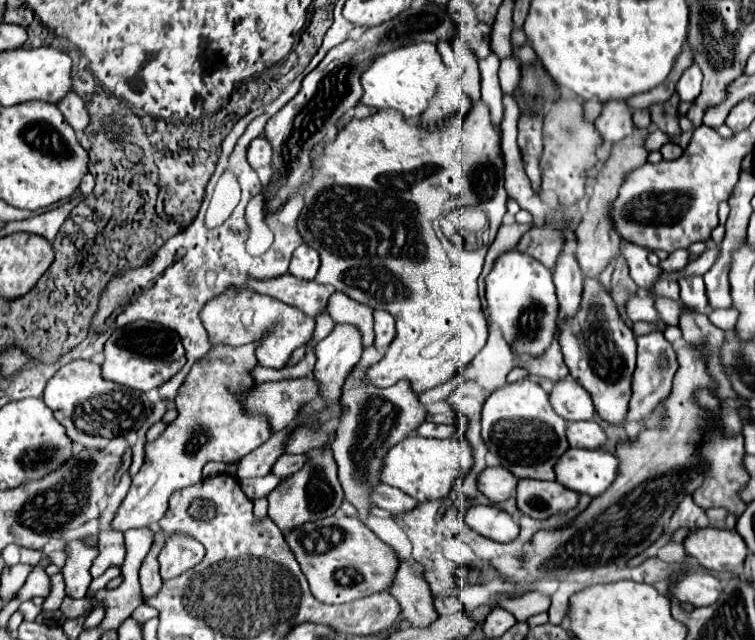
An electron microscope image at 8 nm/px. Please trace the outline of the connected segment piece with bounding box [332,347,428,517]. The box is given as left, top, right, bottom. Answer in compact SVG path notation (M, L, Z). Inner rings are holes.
M366 347L360 363L354 367L354 371L342 387L346 411L340 419L340 427L336 429L336 437L332 441L332 453L338 465L340 485L344 489L346 499L356 507L360 517L366 517L368 509L372 507L370 491L380 483L378 475L386 451L402 439L406 439L408 435L412 435L428 415L428 409L420 403L418 395L412 391L410 383L406 380L400 380L386 389L366 385L364 375L368 367L372 367L374 363L378 363L378 351L376 347Z

